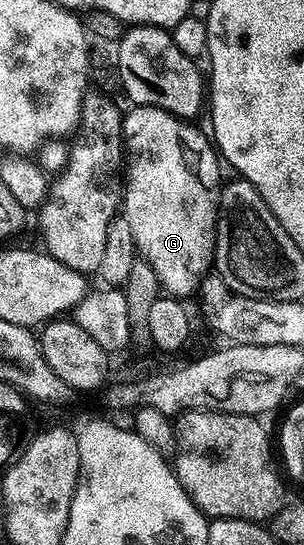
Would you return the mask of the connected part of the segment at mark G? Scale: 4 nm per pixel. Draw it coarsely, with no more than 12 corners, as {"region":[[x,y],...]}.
{"region":[[122,117],[122,215],[161,290],[214,261],[221,162],[195,124]]}

